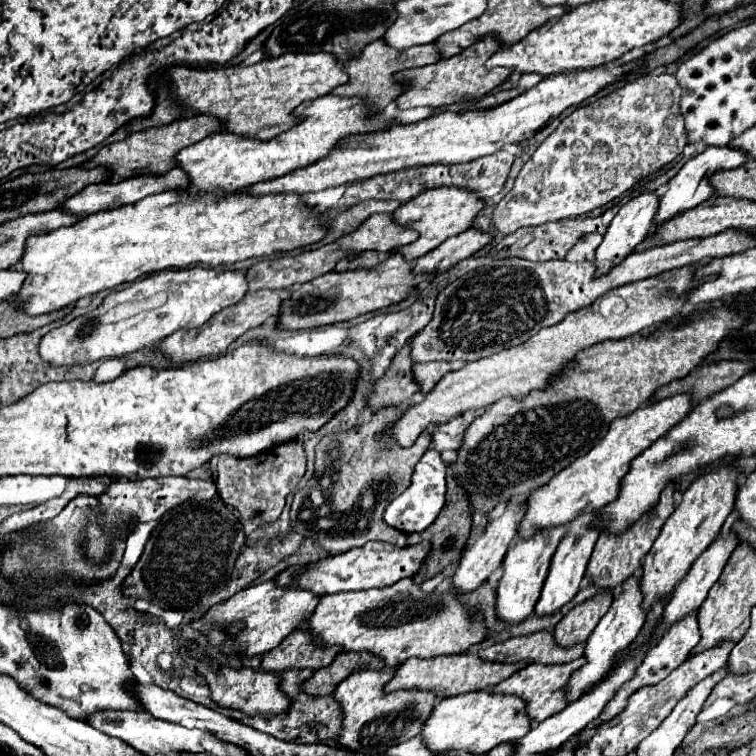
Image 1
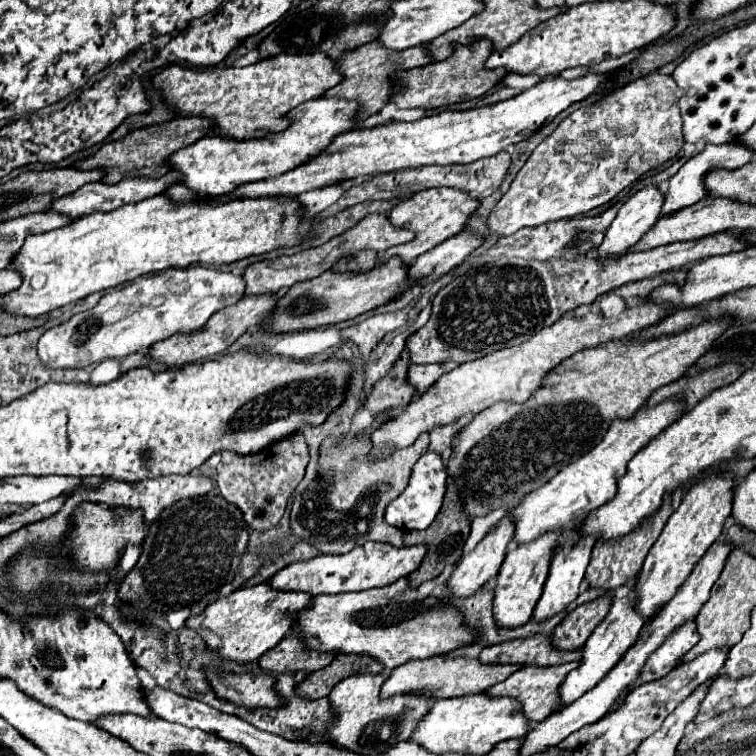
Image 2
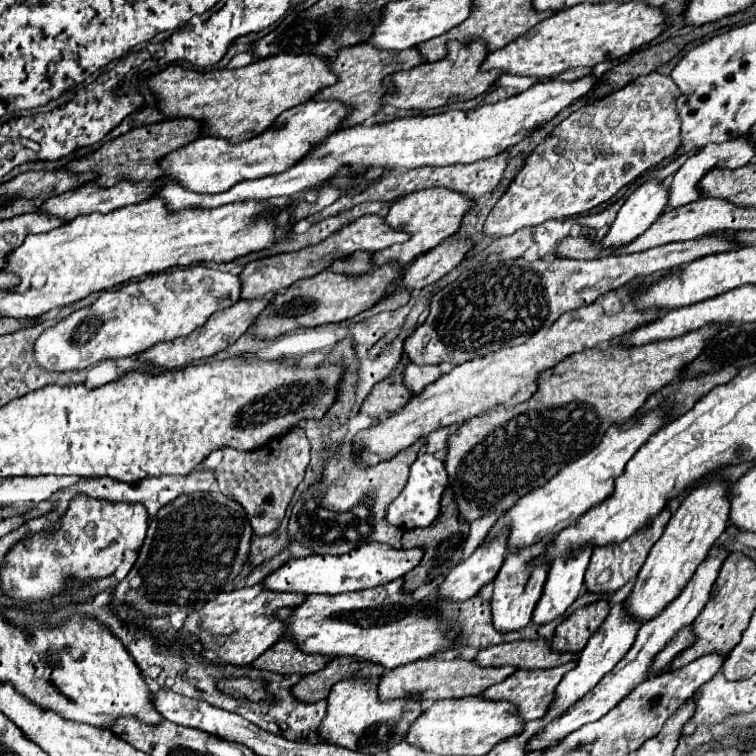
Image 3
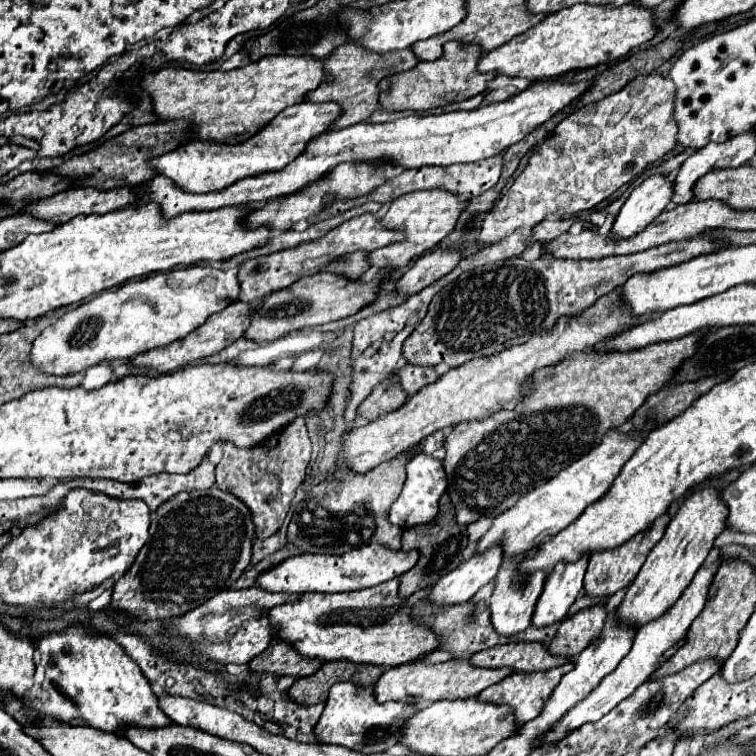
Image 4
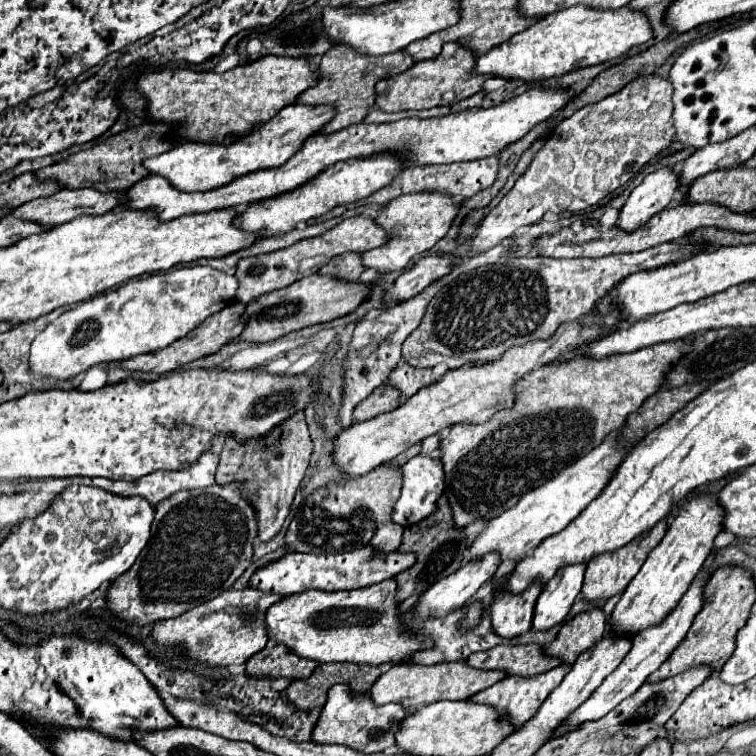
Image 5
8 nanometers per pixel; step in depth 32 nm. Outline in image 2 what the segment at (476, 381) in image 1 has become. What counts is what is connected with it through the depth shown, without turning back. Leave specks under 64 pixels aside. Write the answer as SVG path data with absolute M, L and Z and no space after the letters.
M680 268L680 270L650 276L640 282L620 286L620 290L612 290L604 294L588 306L580 306L572 312L566 312L556 324L552 324L550 328L542 328L540 332L536 332L536 336L532 336L532 340L520 346L502 348L500 352L492 352L492 356L464 362L458 368L442 374L442 378L436 384L432 384L418 400L412 400L400 414L396 414L394 418L388 418L386 422L382 422L376 430L368 434L372 442L372 454L370 454L372 460L374 462L384 460L386 456L392 456L392 452L414 444L420 434L430 432L438 426L452 424L466 414L476 416L496 402L502 402L502 400L512 402L512 404L524 402L532 396L534 390L540 388L544 372L550 372L568 356L584 348L592 348L610 340L626 338L632 332L636 332L636 328L646 328L648 324L656 324L656 320L660 320L660 316L664 316L664 312L670 312L672 308L652 308L652 304L648 304L648 308L640 308L636 300L640 300L644 292L652 292L656 284L664 284L664 280L670 280L670 278L676 282L684 280L684 272L686 268Z

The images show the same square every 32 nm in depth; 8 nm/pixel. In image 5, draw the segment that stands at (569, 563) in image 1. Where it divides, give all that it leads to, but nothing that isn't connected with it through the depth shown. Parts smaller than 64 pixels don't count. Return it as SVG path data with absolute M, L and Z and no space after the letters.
M584 564L564 568L564 572L558 572L556 578L552 578L546 584L546 588L540 592L536 608L534 608L532 628L536 632L550 630L564 622L576 596L580 594L584 570L586 570Z

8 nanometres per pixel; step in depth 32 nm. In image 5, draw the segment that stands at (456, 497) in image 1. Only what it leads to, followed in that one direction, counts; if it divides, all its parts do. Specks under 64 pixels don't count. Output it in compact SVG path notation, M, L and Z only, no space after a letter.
M442 496L438 500L438 508L436 508L436 512L432 516L428 516L426 520L418 522L414 526L404 528L404 536L402 536L402 544L400 544L398 552L412 552L412 554L416 554L416 564L412 568L400 572L398 576L394 576L394 580L398 584L396 600L402 602L402 600L406 600L410 596L418 596L420 592L426 592L438 580L454 574L456 568L462 566L466 546L468 546L468 540L464 542L464 532L454 528L448 502Z

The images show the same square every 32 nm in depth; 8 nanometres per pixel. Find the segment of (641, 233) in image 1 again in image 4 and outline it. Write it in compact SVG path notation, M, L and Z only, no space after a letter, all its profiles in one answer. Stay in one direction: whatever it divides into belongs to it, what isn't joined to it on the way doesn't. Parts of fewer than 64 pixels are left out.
M652 174L640 186L632 190L624 206L620 208L612 234L616 238L628 238L646 228L672 200L672 182L668 174Z

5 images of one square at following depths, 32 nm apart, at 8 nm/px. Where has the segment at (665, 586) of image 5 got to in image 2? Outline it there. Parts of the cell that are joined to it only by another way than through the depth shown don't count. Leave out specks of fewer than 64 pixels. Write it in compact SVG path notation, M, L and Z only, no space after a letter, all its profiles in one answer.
M730 474L710 476L694 484L682 498L678 510L668 518L660 538L656 540L654 548L650 548L644 560L644 566L638 574L634 588L636 592L634 608L644 620L652 618L660 608L664 608L676 596L678 588L692 574L694 566L702 560L704 552L708 552L708 548L720 538L724 522L732 510L732 486L734 482Z

